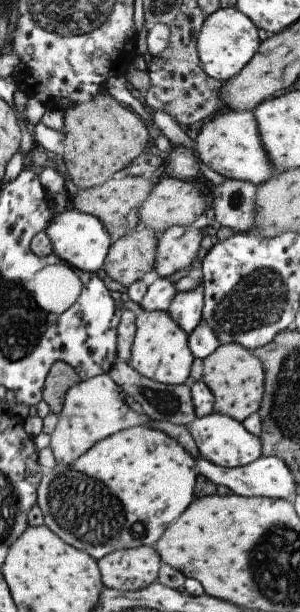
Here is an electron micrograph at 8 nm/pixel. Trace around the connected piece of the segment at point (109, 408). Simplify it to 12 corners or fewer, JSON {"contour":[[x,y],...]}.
{"contour":[[100,374],[64,394],[49,448],[72,463],[97,441],[149,426]]}

